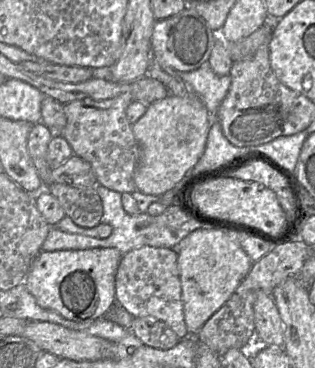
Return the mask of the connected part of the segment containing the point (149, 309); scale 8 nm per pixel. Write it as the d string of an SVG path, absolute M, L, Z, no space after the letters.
M143 246L121 258L115 276L116 302L133 318L153 317L164 322L180 339L189 337L184 319L177 253L169 248Z

